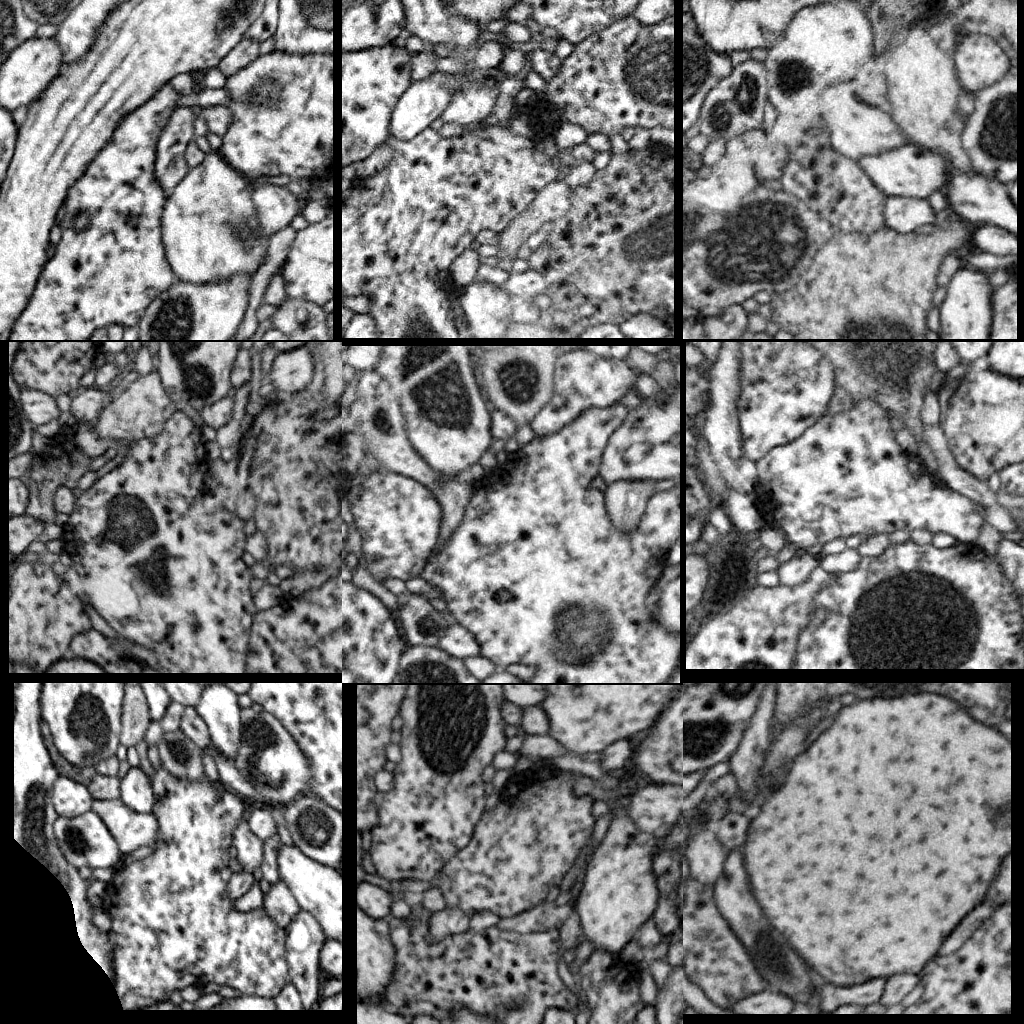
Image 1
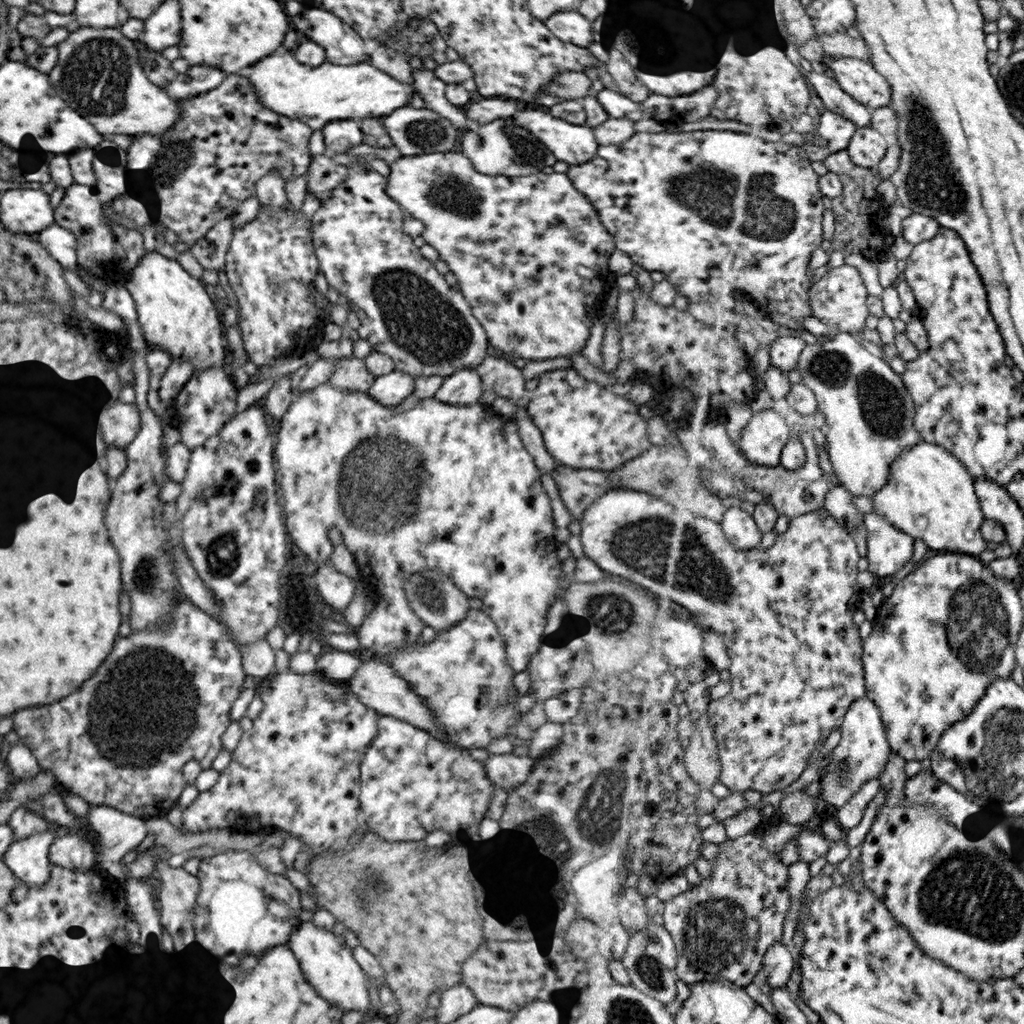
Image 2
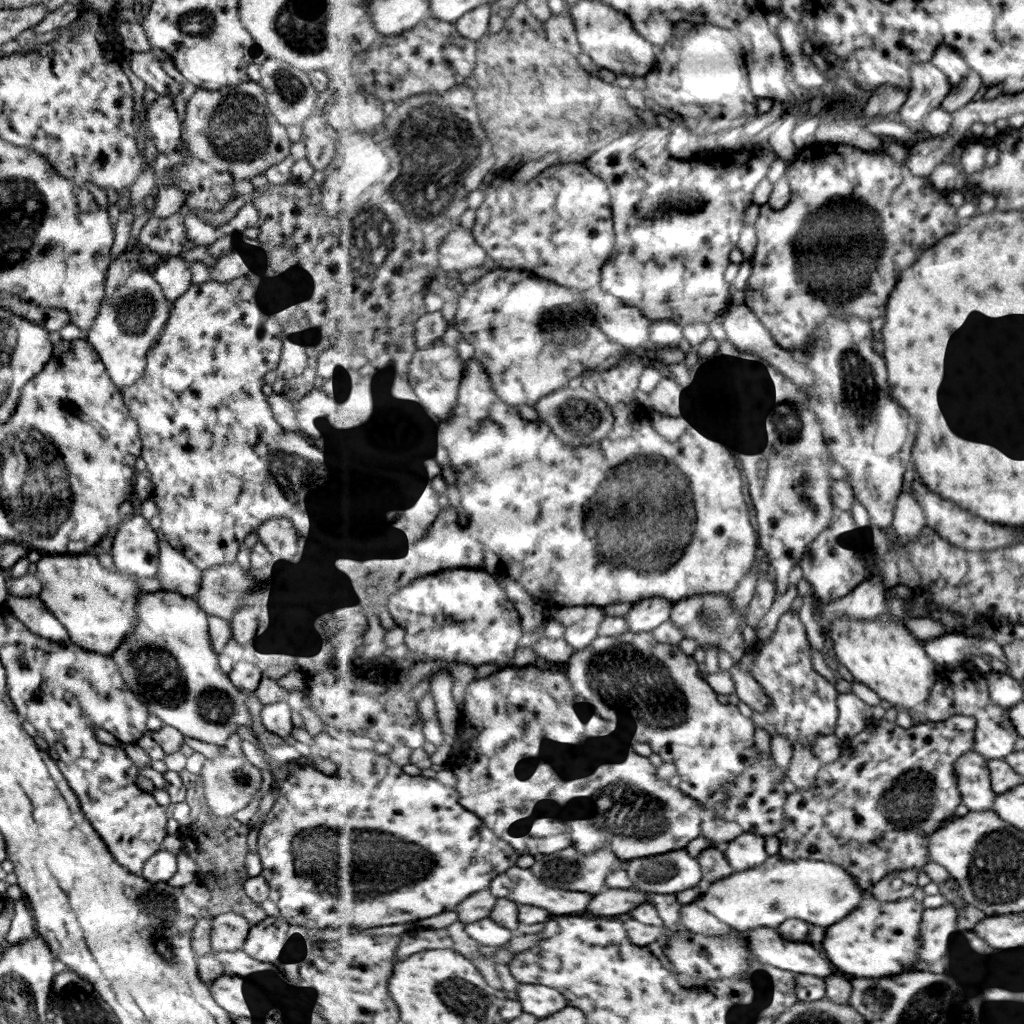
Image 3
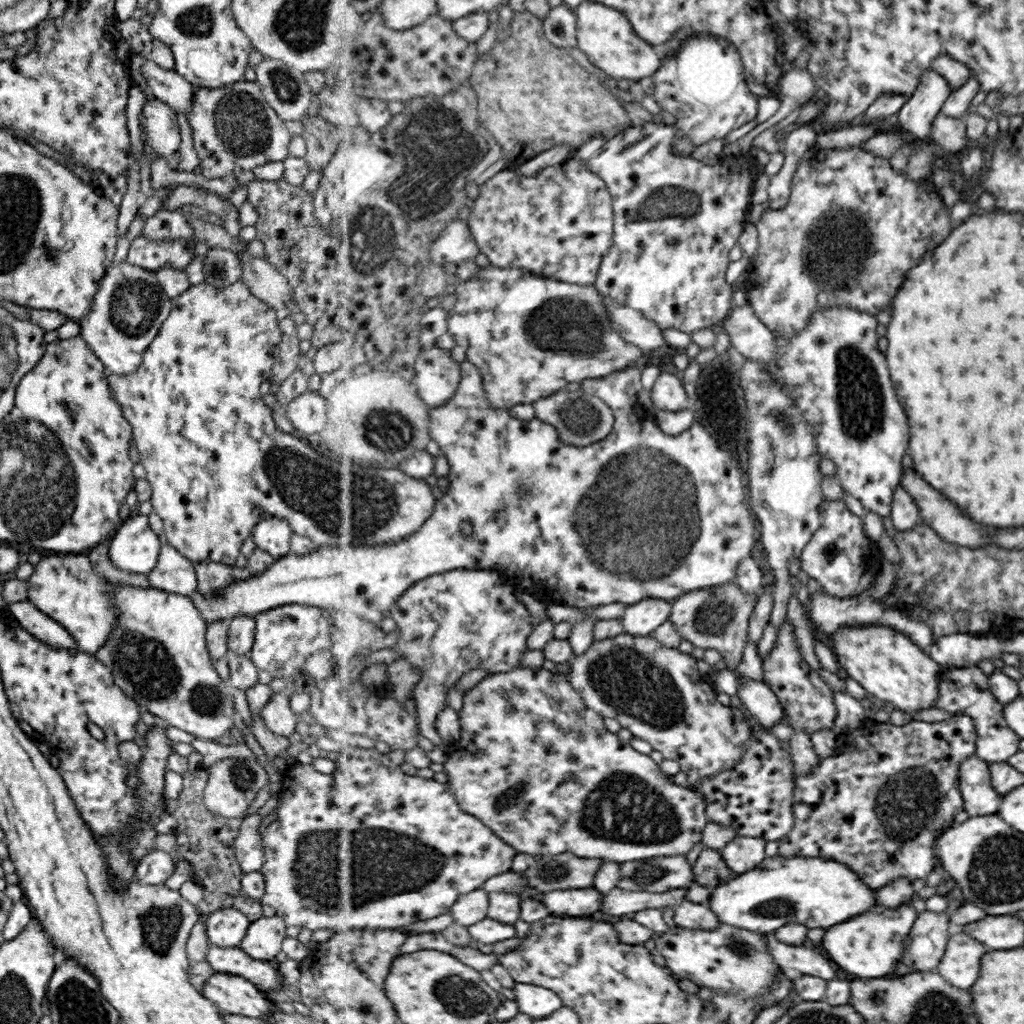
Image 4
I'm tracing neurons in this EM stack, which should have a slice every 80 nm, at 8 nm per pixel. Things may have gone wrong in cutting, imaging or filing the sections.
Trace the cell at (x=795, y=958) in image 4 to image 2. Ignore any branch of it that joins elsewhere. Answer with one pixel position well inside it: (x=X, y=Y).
(x=340, y=44)

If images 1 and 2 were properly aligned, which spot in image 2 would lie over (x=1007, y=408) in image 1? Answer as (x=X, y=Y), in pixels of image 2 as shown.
(x=239, y=931)

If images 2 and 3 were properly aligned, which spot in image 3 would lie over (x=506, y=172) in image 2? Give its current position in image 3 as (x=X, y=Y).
(x=580, y=845)

